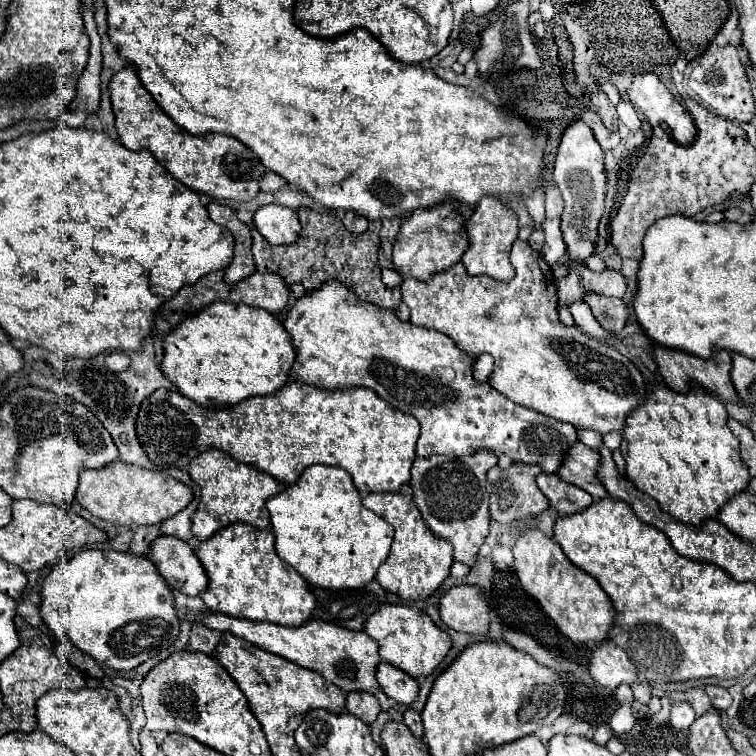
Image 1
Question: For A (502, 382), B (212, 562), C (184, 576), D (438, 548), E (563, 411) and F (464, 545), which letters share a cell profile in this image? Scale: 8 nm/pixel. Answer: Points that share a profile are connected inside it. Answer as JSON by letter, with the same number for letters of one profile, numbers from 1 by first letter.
{"A":1,"B":2,"C":3,"D":4,"E":1,"F":5}

